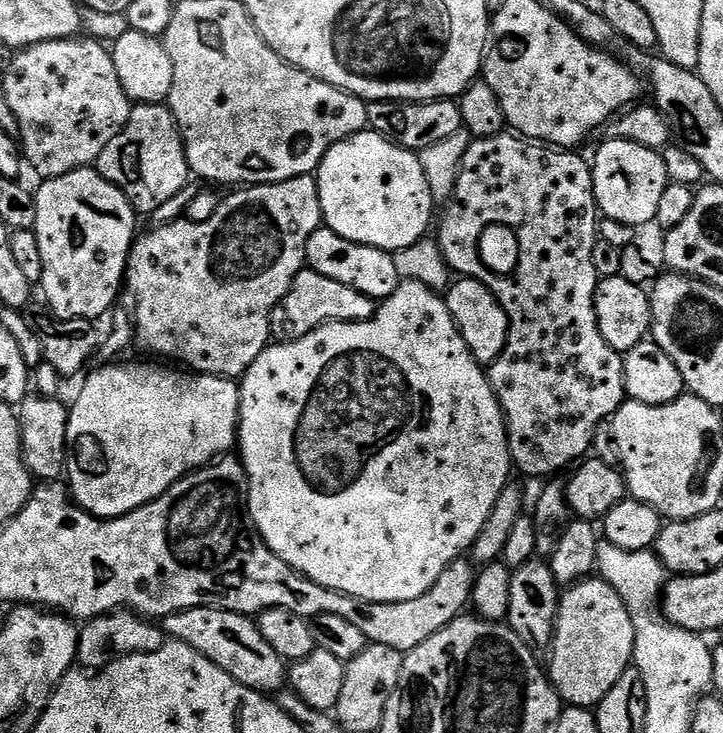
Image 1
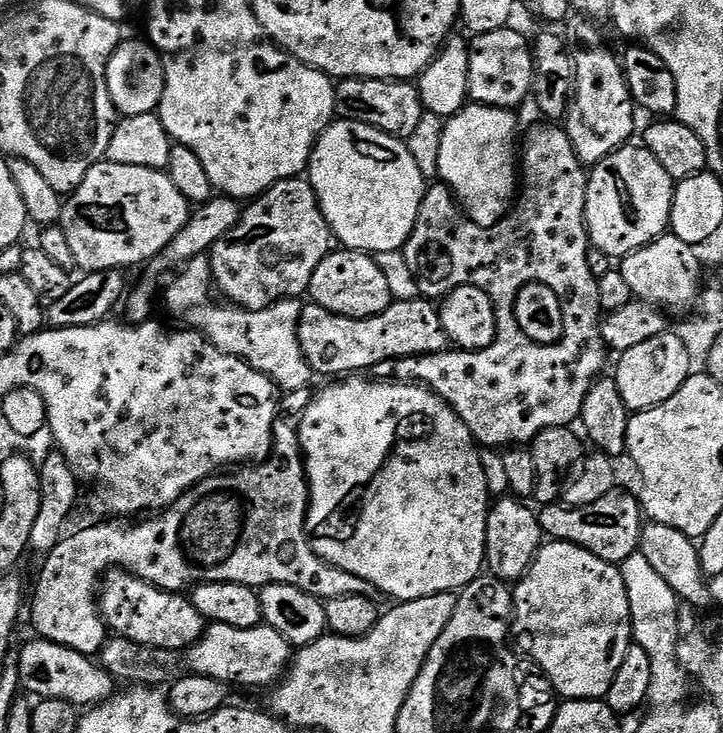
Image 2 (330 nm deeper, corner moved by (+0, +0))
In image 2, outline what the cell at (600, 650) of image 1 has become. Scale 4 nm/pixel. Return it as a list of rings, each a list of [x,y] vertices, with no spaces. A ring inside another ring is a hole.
[[[552,540],[545,543],[538,550],[536,557],[532,559],[532,564],[528,567],[528,572],[520,580],[515,581],[512,588],[512,619],[511,623],[528,639],[528,648],[532,651],[532,656],[536,659],[538,667],[544,671],[543,679],[554,689],[557,697],[564,700],[599,700],[607,697],[610,686],[614,682],[614,674],[618,666],[622,666],[622,658],[626,658],[626,650],[634,641],[632,638],[632,619],[630,618],[630,602],[626,598],[626,584],[622,582],[622,574],[619,567],[614,564],[607,564],[602,558],[590,554],[590,550],[582,550],[582,546]]]

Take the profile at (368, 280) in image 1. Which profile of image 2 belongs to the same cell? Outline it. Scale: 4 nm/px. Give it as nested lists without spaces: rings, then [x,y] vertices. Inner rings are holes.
[[[333,250],[314,270],[307,290],[311,303],[322,306],[339,316],[366,318],[376,316],[393,303],[390,286],[386,286],[386,276],[378,270],[375,259],[367,252]]]

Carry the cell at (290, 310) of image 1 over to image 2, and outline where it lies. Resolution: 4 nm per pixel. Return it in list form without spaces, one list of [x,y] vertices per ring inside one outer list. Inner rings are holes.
[[[417,298],[415,300],[397,300],[389,304],[386,310],[382,310],[376,316],[367,316],[366,318],[350,318],[349,316],[339,316],[330,310],[326,310],[322,306],[308,302],[300,309],[300,317],[298,318],[298,346],[302,346],[302,354],[306,358],[306,362],[312,368],[313,373],[317,377],[332,376],[328,378],[340,378],[345,374],[360,374],[363,368],[375,369],[377,366],[389,362],[395,362],[402,359],[403,356],[425,356],[426,354],[434,354],[435,352],[445,351],[449,347],[450,341],[446,330],[442,326],[442,318],[440,317],[439,307],[431,299]]]

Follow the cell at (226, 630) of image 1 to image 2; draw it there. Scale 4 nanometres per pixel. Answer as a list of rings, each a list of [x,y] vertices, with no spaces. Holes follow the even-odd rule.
[[[112,570],[103,577],[98,588],[98,611],[104,617],[105,625],[112,628],[117,637],[132,639],[136,643],[142,643],[150,647],[170,648],[175,650],[187,650],[199,636],[204,633],[206,621],[204,617],[194,610],[191,599],[187,595],[175,592],[165,592],[162,588],[155,588],[152,584],[131,576],[123,570]]]

